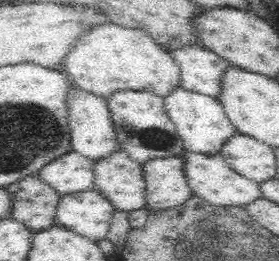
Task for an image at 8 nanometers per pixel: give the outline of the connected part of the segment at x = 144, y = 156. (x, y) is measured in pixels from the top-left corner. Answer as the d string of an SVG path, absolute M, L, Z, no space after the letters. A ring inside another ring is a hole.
M124 89L110 93L104 97L104 101L108 106L117 145L133 161L144 164L157 158L178 156L184 151L183 142L166 113L160 96L146 91Z

